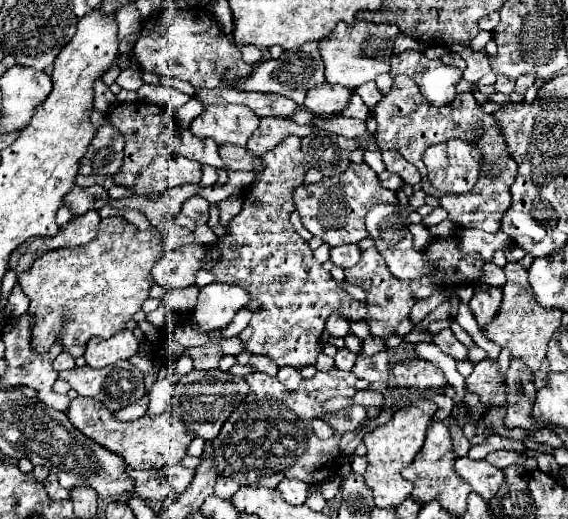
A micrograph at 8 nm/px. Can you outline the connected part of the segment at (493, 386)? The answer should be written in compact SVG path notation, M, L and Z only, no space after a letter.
M480 361L474 365L472 375L466 379L466 389L482 399L484 407L498 407L506 403L504 377L498 375L498 367L492 361Z

